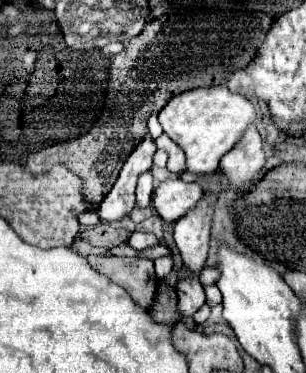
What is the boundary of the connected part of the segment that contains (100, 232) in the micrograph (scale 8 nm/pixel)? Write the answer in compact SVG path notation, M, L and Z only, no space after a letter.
M95 225L95 227L89 227L83 231L83 239L89 241L91 245L95 247L105 247L105 249L111 249L111 247L117 247L121 243L125 243L129 239L129 231L121 229L121 227L113 227L113 225Z

